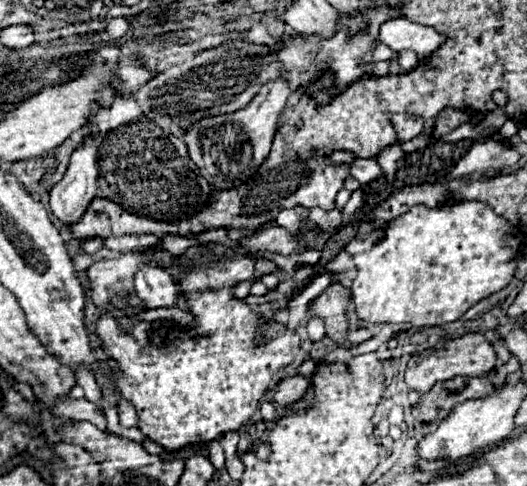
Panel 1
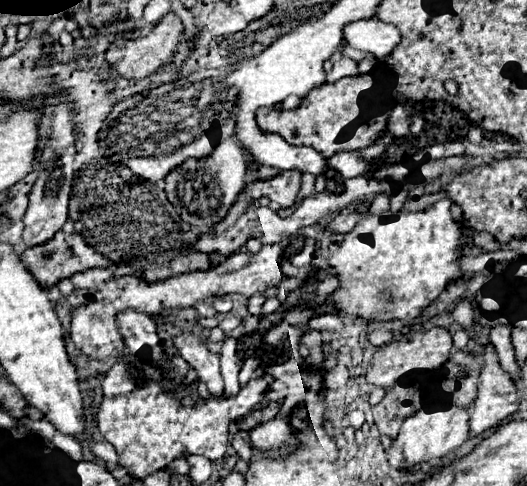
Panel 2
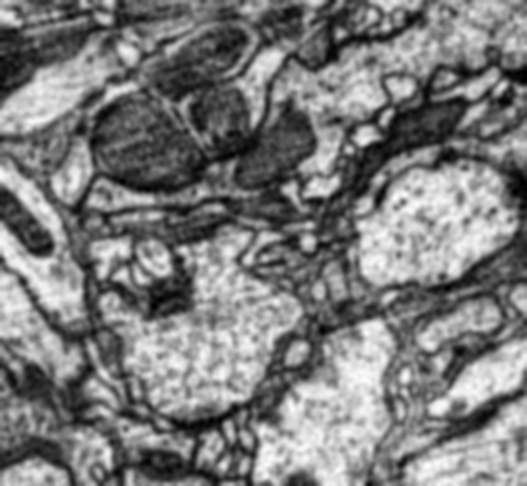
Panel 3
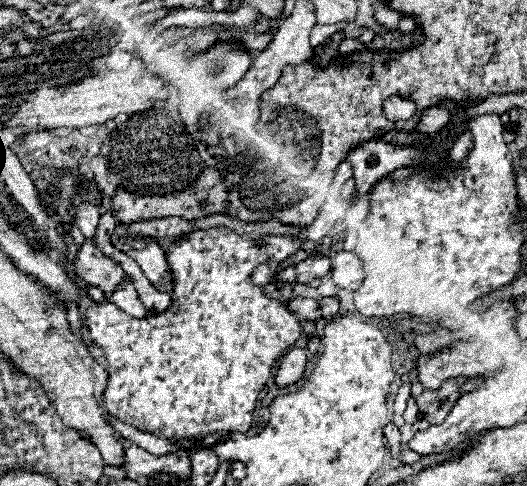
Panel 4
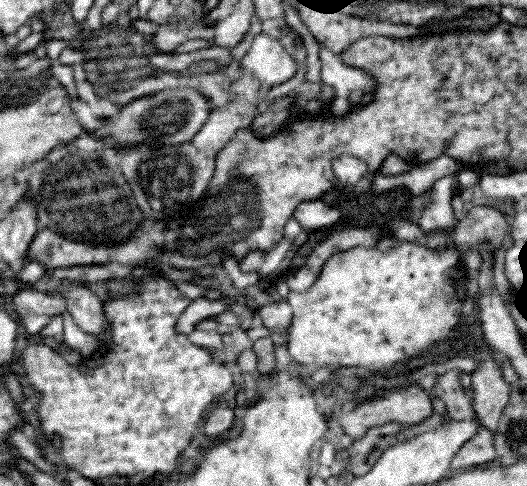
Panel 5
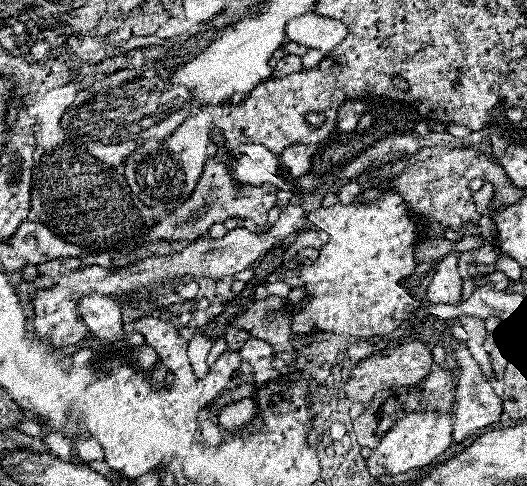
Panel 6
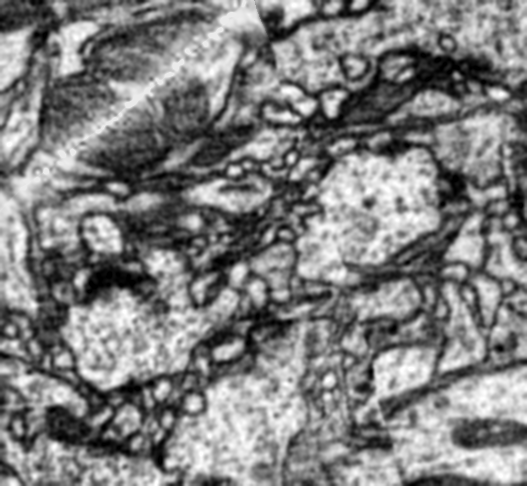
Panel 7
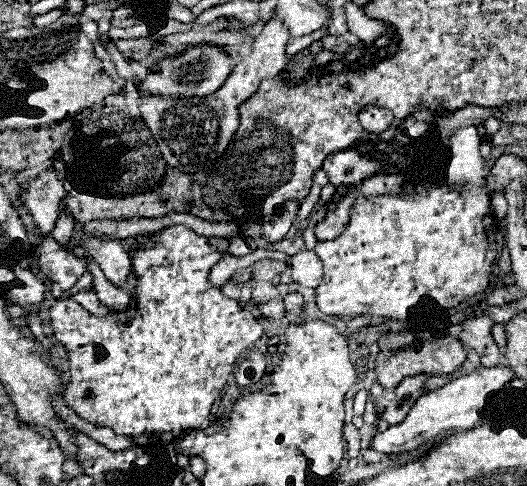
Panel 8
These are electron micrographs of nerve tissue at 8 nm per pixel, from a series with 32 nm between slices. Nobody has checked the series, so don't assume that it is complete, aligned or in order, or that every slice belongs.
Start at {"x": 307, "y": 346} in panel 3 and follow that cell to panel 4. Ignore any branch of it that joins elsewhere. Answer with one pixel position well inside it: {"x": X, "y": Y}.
{"x": 291, "y": 371}

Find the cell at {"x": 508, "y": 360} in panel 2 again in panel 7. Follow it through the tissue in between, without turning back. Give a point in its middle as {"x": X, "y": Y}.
{"x": 467, "y": 292}

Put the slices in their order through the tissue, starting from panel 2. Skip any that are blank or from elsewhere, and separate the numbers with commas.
2, 6, 7, 1, 3, 5, 8, 4

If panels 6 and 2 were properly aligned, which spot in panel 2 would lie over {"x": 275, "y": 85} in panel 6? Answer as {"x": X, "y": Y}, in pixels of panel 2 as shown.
{"x": 330, "y": 88}

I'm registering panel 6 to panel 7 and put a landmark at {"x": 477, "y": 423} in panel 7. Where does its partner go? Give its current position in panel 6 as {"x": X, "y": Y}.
{"x": 502, "y": 479}

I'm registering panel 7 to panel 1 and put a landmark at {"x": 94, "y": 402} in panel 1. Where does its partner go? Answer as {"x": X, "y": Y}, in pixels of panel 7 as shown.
{"x": 30, "y": 341}

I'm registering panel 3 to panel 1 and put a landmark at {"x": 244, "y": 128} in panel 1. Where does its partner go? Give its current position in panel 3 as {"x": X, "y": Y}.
{"x": 238, "y": 98}

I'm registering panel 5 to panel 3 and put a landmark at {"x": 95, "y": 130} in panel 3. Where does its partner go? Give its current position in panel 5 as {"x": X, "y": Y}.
{"x": 40, "y": 183}

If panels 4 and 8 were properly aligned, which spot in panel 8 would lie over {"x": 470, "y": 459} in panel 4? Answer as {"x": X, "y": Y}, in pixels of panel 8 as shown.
{"x": 429, "y": 459}

